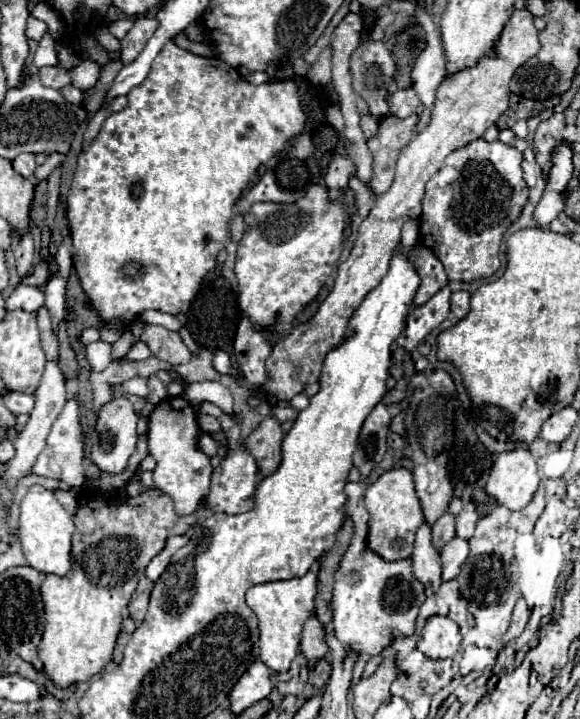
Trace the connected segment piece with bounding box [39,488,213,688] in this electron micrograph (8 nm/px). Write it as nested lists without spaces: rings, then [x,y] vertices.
[[[121,488],[119,494],[121,502],[105,502],[103,494],[87,492],[87,500],[91,502],[79,502],[77,512],[73,516],[75,536],[71,550],[71,570],[65,576],[45,574],[41,586],[47,624],[39,644],[39,660],[43,662],[47,676],[61,688],[67,688],[75,682],[85,682],[107,666],[107,662],[113,658],[121,618],[129,616],[127,605],[131,600],[131,594],[135,592],[151,558],[155,558],[155,554],[163,550],[167,538],[185,534],[191,526],[201,524],[213,514],[206,508],[201,508],[189,516],[177,516],[171,498],[159,488],[147,488],[137,496],[127,496]]]

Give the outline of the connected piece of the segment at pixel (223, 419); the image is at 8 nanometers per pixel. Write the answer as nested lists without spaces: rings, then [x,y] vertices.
[[[203,402],[201,410],[211,414],[211,416],[215,416],[219,420],[219,424],[221,424],[221,428],[223,428],[227,440],[229,440],[227,456],[213,470],[213,476],[211,476],[211,492],[209,492],[209,498],[207,498],[207,506],[213,512],[225,512],[225,514],[247,512],[247,510],[253,508],[253,494],[255,494],[255,488],[257,488],[257,482],[259,482],[257,462],[255,462],[255,458],[251,458],[251,454],[243,446],[243,440],[239,436],[239,428],[235,424],[235,418],[227,416],[219,406],[215,406],[211,402]]]

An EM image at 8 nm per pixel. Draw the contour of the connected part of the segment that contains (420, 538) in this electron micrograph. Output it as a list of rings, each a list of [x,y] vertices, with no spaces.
[[[429,524],[419,526],[411,560],[413,560],[415,578],[419,578],[419,582],[423,582],[425,594],[431,596],[433,594],[431,588],[441,586],[441,568],[443,568],[443,564],[441,564],[441,552],[433,546]]]

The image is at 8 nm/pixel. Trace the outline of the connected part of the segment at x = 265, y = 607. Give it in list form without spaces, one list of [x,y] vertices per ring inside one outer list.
[[[309,570],[303,578],[257,584],[247,592],[247,606],[255,612],[259,620],[261,660],[275,672],[287,672],[291,668],[291,662],[299,654],[299,638],[303,632],[303,624],[315,614],[317,578],[317,570]]]

